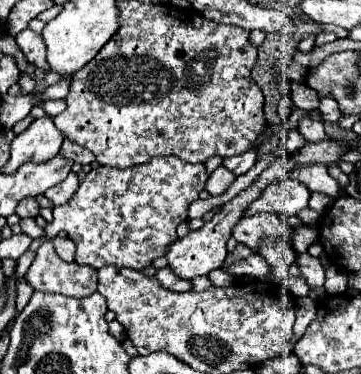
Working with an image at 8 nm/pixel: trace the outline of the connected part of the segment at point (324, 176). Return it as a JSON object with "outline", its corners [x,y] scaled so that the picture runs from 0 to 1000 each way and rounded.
{"outline":[[[845,441],[845,447],[817,447],[806,457],[806,473],[845,489],[861,511],[900,516],[911,527],[934,527],[939,495],[928,479],[911,473],[900,441]]]}

